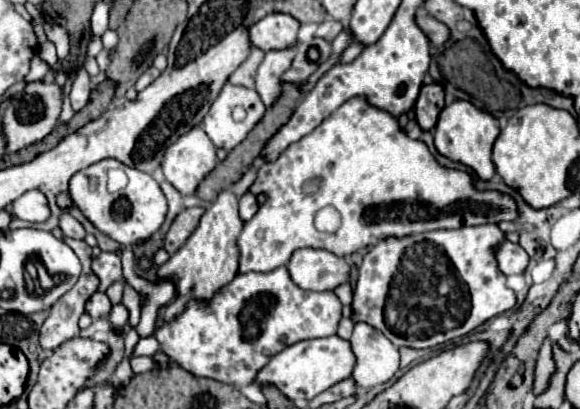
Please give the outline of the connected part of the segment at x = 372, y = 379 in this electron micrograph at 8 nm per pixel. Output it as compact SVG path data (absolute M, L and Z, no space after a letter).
M356 323L350 343L356 355L352 377L360 387L382 385L394 377L400 355L382 331L370 327L368 323Z

